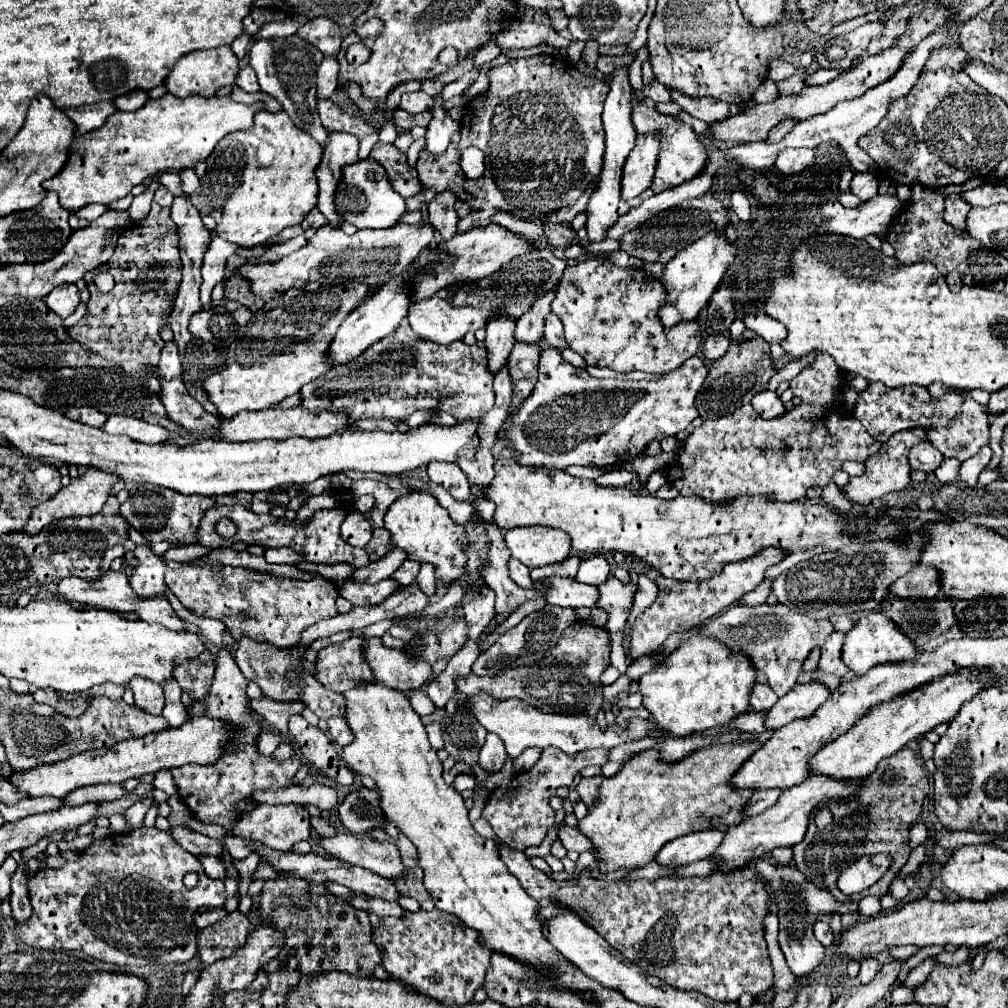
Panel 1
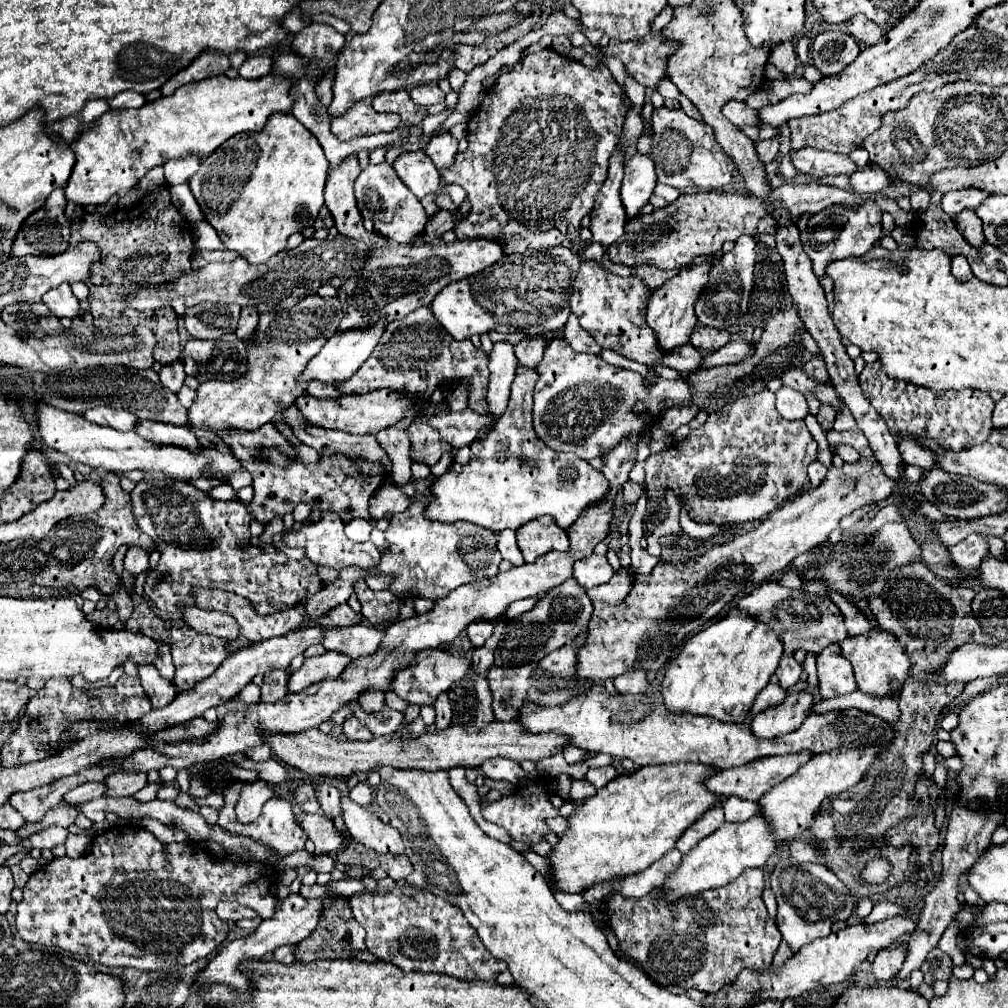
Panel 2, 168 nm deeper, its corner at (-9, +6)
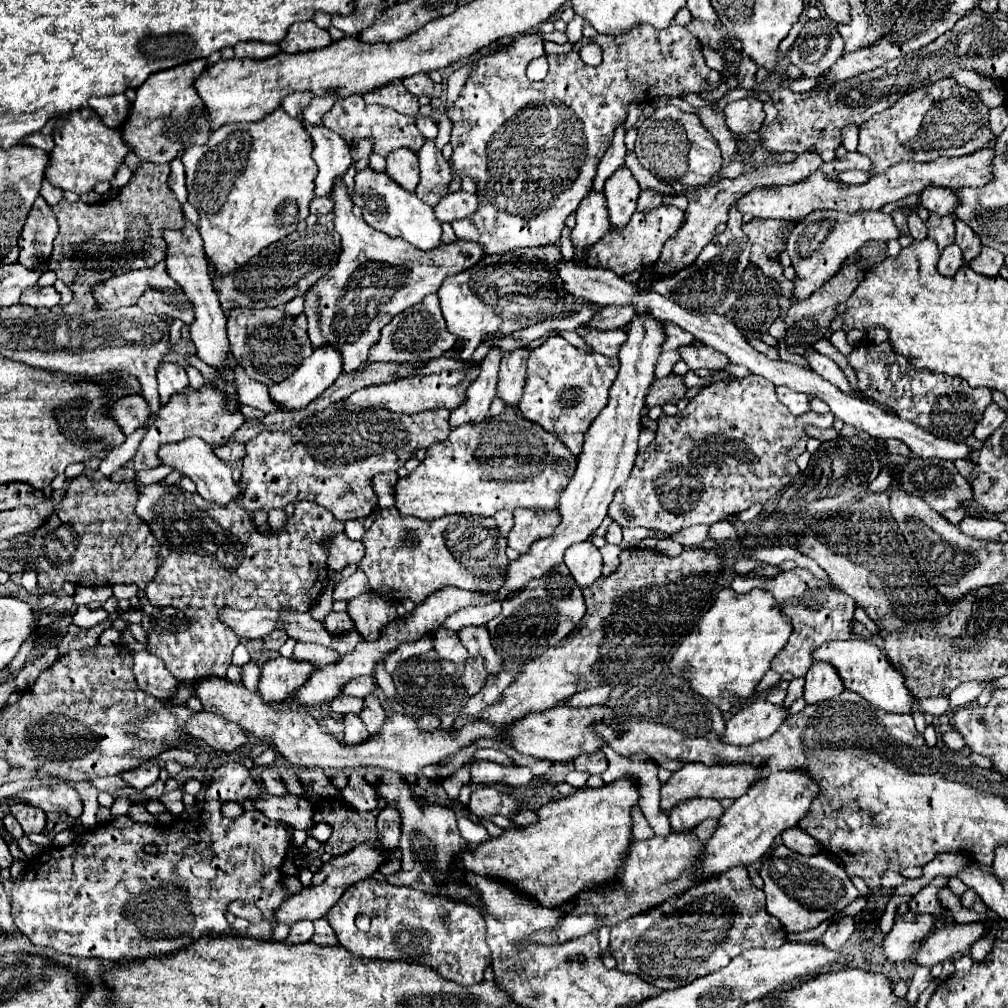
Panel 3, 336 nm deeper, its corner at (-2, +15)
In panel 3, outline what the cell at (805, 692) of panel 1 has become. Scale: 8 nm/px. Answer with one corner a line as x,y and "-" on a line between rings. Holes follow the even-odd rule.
756,700
750,706
738,710
726,722
726,732
720,736
720,740
738,746
758,742
772,736
780,728
780,724
784,724
786,718
788,718
786,706
774,706
766,700

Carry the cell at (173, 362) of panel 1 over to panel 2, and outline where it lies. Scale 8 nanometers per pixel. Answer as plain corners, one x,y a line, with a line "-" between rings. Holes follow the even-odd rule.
181,361
163,365
161,371
159,371
161,383
163,383
167,389
171,389
171,393
179,393
179,389
183,387
185,377
187,377
187,375
185,375
185,371
183,371
183,363
181,363

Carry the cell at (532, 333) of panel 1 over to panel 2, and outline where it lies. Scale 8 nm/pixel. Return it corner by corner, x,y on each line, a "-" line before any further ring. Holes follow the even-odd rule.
533,335
533,339
521,341
519,345
515,345
515,357
519,361
519,365
527,367
527,369
537,369
539,361
543,359
543,351
545,351
545,337
543,335

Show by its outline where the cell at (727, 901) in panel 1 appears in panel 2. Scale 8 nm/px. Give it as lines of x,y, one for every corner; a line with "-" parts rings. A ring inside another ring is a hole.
745,869
735,881
727,883
719,889
709,889
697,893
695,897
685,897
683,901
665,903
655,901
651,893
641,901
627,901
619,895
611,895
605,901
605,913
609,925
615,929
617,937
631,937
633,953
649,953
649,975
657,977
665,975
667,981
683,981
683,987
697,989
705,993
717,993
729,981
735,981
743,967
765,969
771,965
773,955
781,943
781,933
775,921
769,917
761,891
763,891
763,871
761,869

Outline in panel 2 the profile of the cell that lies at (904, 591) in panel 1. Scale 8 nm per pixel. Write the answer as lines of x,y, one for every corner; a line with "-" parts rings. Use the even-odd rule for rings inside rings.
973,533
967,539
959,541
959,545
951,547
951,559
959,569
977,569
983,557
989,553
989,543
985,537

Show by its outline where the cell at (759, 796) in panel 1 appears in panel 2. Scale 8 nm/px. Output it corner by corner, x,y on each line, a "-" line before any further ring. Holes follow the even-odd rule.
729,797
723,805
725,809
725,821
727,823
743,823
747,819
751,819
757,811
757,803
753,801
743,801
737,797

